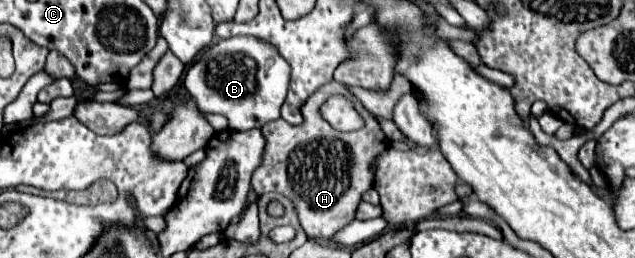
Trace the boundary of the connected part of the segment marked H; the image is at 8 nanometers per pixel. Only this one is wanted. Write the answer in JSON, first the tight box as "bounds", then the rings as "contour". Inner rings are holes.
{"bounds":[251,81,389,239],"contour":[[[331,81],[319,87],[303,105],[303,123],[287,125],[287,121],[277,119],[263,125],[263,137],[267,139],[263,151],[263,165],[255,169],[251,177],[251,187],[257,193],[283,193],[287,195],[299,213],[301,227],[311,239],[331,239],[337,231],[355,219],[355,211],[361,201],[361,193],[373,185],[371,161],[389,145],[381,127],[373,115],[345,89],[345,85]],[[343,95],[361,113],[365,127],[359,131],[337,131],[321,115],[321,105],[333,97]]]}

